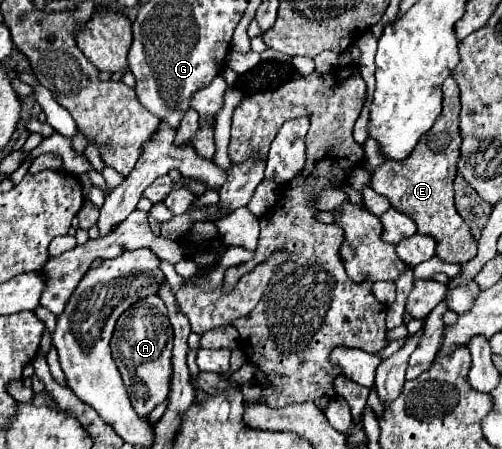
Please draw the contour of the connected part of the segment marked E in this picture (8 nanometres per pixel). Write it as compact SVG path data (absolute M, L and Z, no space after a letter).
M453 77L447 79L443 87L443 111L437 123L421 137L413 155L405 163L381 163L375 167L371 177L371 187L385 195L393 209L409 215L417 223L417 233L437 239L437 257L445 263L465 263L477 255L477 241L473 239L469 227L459 217L453 203L453 179L457 175L457 161L461 157L461 131L457 127L461 103L459 91Z

